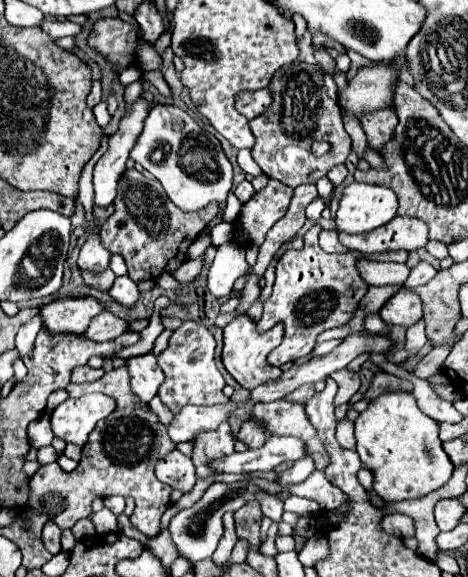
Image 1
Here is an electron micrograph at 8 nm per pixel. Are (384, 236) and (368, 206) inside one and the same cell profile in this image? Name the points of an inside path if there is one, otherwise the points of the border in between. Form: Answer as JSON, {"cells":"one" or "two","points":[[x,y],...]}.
{"cells":"two","points":[[338,232],[350,234],[368,233],[386,225],[397,215]]}

